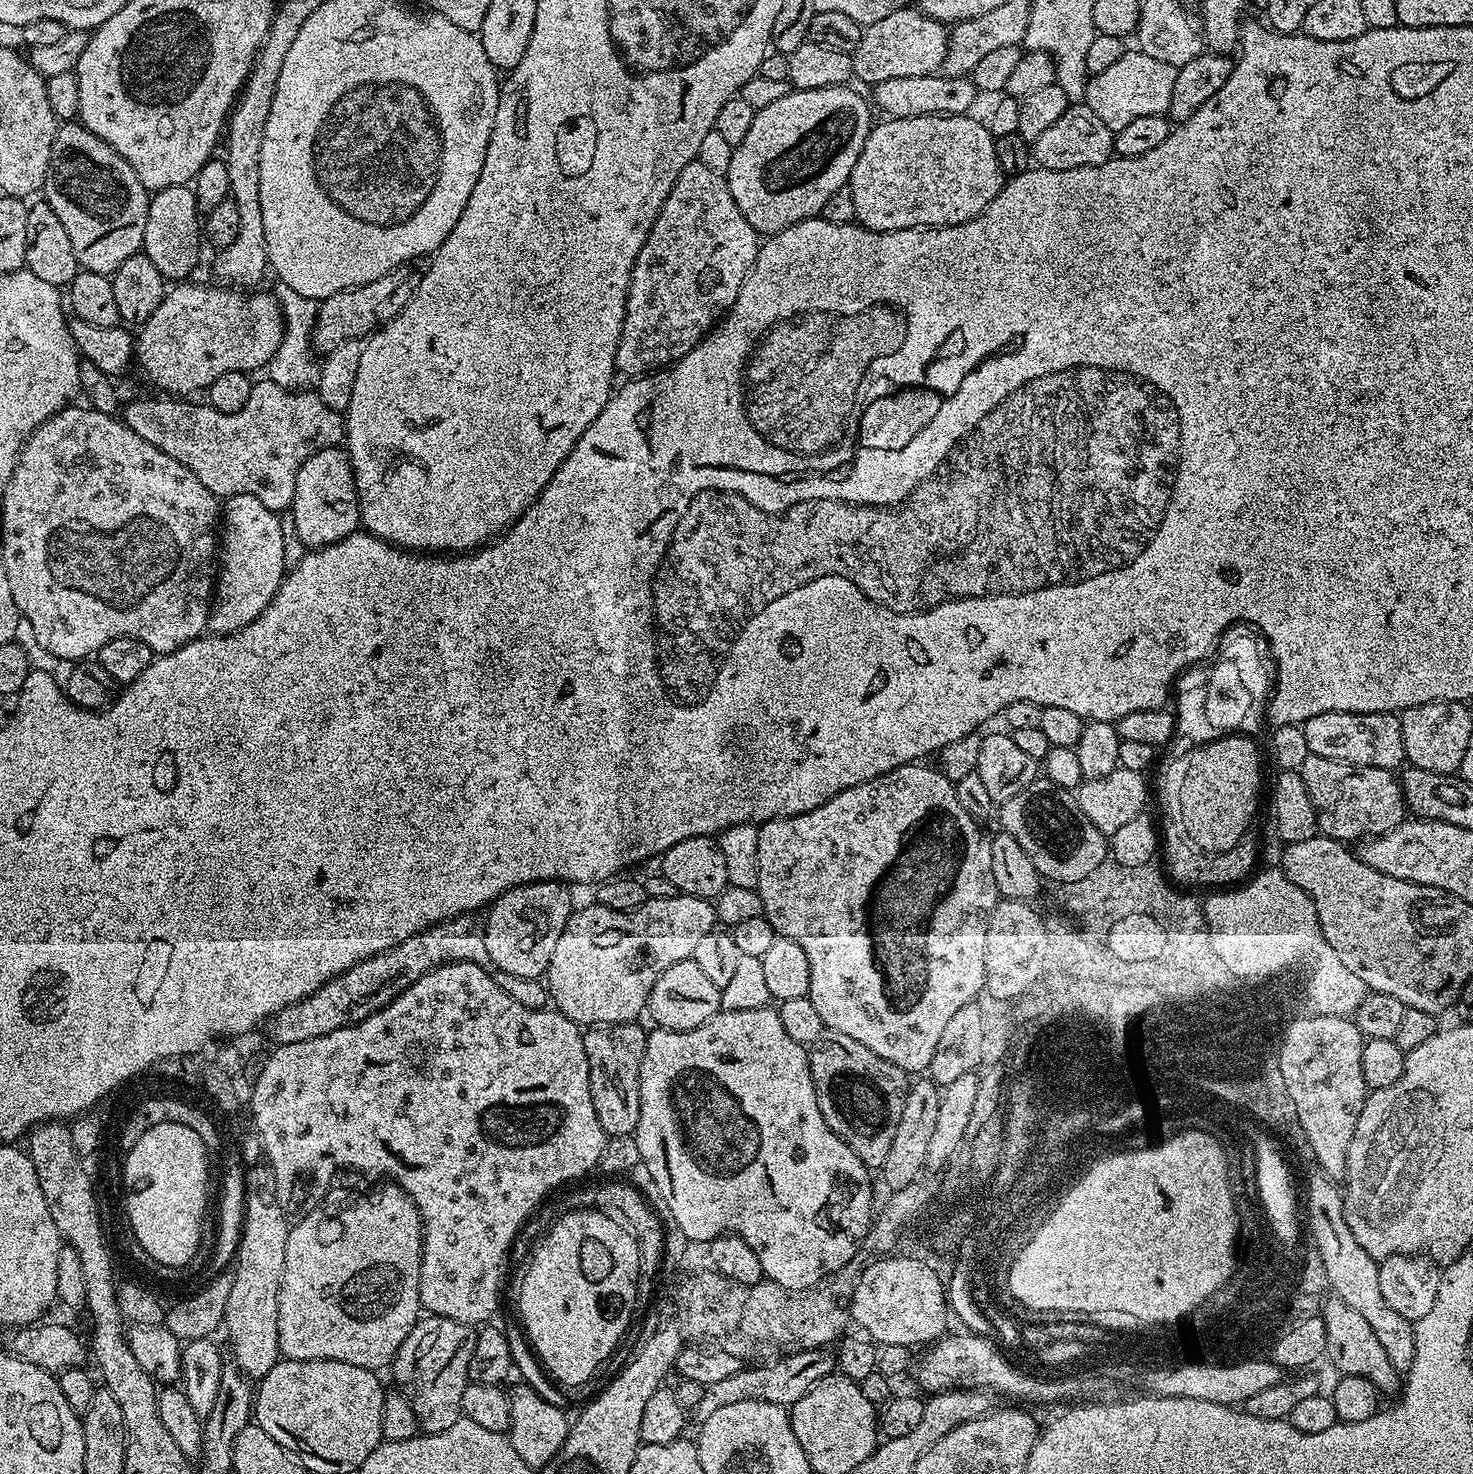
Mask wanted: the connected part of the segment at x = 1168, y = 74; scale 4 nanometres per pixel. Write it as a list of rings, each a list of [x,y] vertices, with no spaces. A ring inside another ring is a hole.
[[[1125,50],[1122,58],[1114,62],[1102,74],[1089,76],[1084,87],[1083,103],[1098,114],[1101,122],[1106,122],[1108,129],[1114,133],[1122,130],[1134,118],[1142,118],[1145,114],[1165,115],[1170,106],[1170,94],[1174,94],[1174,78],[1176,67],[1170,62],[1162,62],[1159,58],[1150,58],[1150,54],[1139,50]]]

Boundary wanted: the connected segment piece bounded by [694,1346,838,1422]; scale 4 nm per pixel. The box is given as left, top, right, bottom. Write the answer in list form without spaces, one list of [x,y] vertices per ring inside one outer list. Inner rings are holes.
[[[831,1347],[805,1348],[792,1350],[781,1355],[781,1360],[773,1359],[771,1362],[760,1362],[757,1368],[741,1366],[730,1378],[721,1378],[720,1381],[707,1385],[694,1410],[697,1421],[703,1422],[714,1414],[714,1410],[722,1410],[722,1406],[730,1406],[733,1402],[743,1400],[765,1400],[771,1404],[791,1406],[798,1402],[822,1378],[833,1375],[838,1368],[838,1360],[832,1357]],[[776,1360],[776,1361],[775,1361]],[[772,1363],[773,1364],[768,1364]]]

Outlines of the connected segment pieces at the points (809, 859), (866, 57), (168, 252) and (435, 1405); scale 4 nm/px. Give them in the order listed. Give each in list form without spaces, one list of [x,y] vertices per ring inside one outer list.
[[[924,762],[899,764],[894,770],[882,774],[870,782],[862,782],[858,786],[850,786],[850,790],[842,790],[834,798],[830,798],[825,804],[818,806],[814,810],[810,810],[806,814],[779,816],[773,820],[763,821],[758,827],[758,882],[755,889],[760,893],[760,897],[762,898],[762,906],[764,907],[763,916],[772,923],[774,930],[783,939],[798,942],[798,946],[802,946],[802,950],[806,950],[806,958],[810,958],[810,990],[807,997],[812,1001],[814,1010],[818,1010],[825,1029],[833,1028],[850,1038],[855,1038],[857,1042],[862,1042],[862,1046],[870,1046],[870,1050],[874,1050],[874,1054],[886,1058],[886,1062],[894,1062],[894,1066],[898,1066],[903,1072],[909,1074],[920,1072],[923,1068],[924,1071],[931,1069],[934,1050],[938,1046],[938,1038],[942,1038],[942,1030],[946,1030],[946,1026],[950,1023],[950,1018],[954,1018],[954,1014],[958,1014],[958,1010],[962,1010],[962,1006],[973,1003],[985,991],[984,943],[986,942],[986,926],[988,925],[989,914],[994,910],[997,900],[1001,899],[998,886],[994,882],[994,862],[990,862],[990,846],[992,845],[992,841],[989,833],[984,833],[980,829],[983,827],[981,827],[978,821],[970,818],[970,814],[966,814],[966,810],[962,810],[962,806],[958,803],[958,794],[956,793],[953,777],[943,776],[938,769],[927,768],[926,765],[927,763]]]
[[[909,6],[894,10],[894,14],[864,28],[862,42],[858,42],[858,46],[851,52],[853,77],[868,86],[874,86],[889,78],[931,76],[939,73],[944,67],[948,33],[949,29],[942,22],[930,18],[919,7]]]
[[[188,184],[163,188],[149,199],[142,251],[158,266],[165,281],[184,282],[191,277],[188,275],[200,260],[200,240],[202,244],[202,216],[196,211],[196,196]]]
[[[425,1315],[412,1327],[406,1342],[402,1342],[398,1354],[392,1359],[390,1373],[392,1372],[394,1379],[400,1380],[399,1391],[408,1397],[420,1427],[425,1433],[441,1432],[461,1420],[462,1390],[466,1390],[466,1386],[470,1383],[468,1370],[472,1366],[472,1357],[475,1355],[476,1332],[469,1325],[445,1316]]]

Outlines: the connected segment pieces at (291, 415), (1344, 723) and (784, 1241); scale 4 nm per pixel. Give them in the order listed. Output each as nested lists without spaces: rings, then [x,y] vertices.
[[[267,378],[257,379],[253,383],[250,399],[246,401],[246,406],[242,406],[242,410],[234,410],[234,414],[214,410],[206,402],[188,404],[192,402],[184,398],[160,399],[164,400],[132,400],[129,404],[127,401],[122,408],[124,424],[130,426],[130,430],[134,430],[134,434],[138,434],[138,438],[146,438],[146,442],[150,442],[150,446],[158,446],[158,450],[162,450],[162,454],[170,454],[170,458],[174,458],[174,462],[182,462],[182,466],[186,466],[186,470],[190,470],[190,474],[194,474],[194,478],[198,478],[198,482],[202,482],[202,486],[206,486],[206,490],[210,490],[216,497],[227,498],[234,494],[254,494],[254,498],[259,498],[265,506],[270,506],[270,510],[274,510],[277,514],[291,509],[294,498],[294,478],[298,478],[298,470],[302,470],[302,462],[306,462],[306,458],[310,458],[310,454],[314,454],[320,448],[337,447],[346,436],[345,417],[339,412],[330,410],[330,406],[326,406],[326,402],[322,402],[322,398],[314,390],[289,392],[288,389],[278,386],[273,380]]]
[[[1327,712],[1326,714],[1314,714],[1314,718],[1304,721],[1302,727],[1306,734],[1306,746],[1309,753],[1318,758],[1330,758],[1334,762],[1342,762],[1343,764],[1387,768],[1389,770],[1399,769],[1405,763],[1402,726],[1400,725],[1399,715],[1395,712]]]
[[[772,1006],[754,1010],[719,1011],[702,1026],[685,1032],[653,1027],[648,1032],[646,1054],[642,1054],[640,1117],[634,1133],[636,1148],[640,1151],[649,1174],[661,1176],[672,1187],[668,1192],[668,1208],[672,1211],[670,1220],[671,1223],[682,1226],[682,1234],[686,1234],[689,1242],[710,1242],[714,1237],[725,1234],[741,1236],[752,1247],[754,1254],[758,1254],[758,1262],[762,1262],[765,1277],[794,1292],[809,1291],[844,1268],[861,1247],[861,1240],[867,1234],[872,1220],[874,1180],[868,1177],[870,1169],[858,1158],[856,1151],[828,1125],[825,1109],[820,1109],[820,1100],[816,1097],[818,1081],[812,1077],[808,1054],[809,1049],[805,1045],[794,1042],[794,1038],[786,1034],[780,1013]]]

